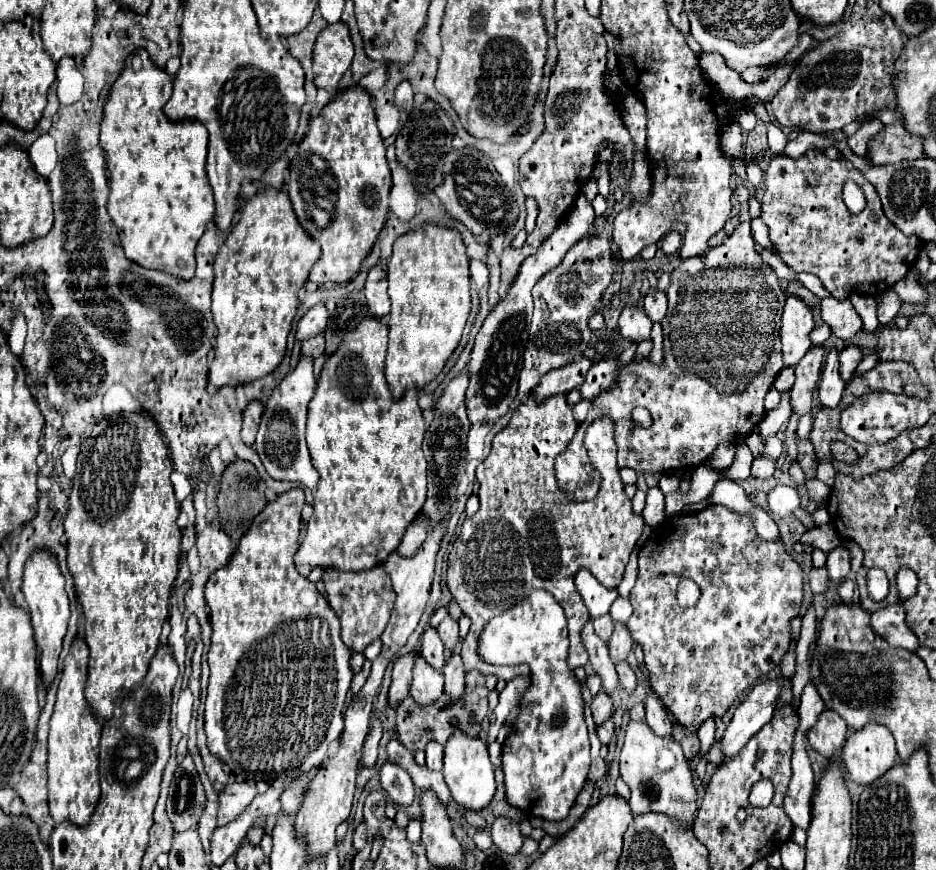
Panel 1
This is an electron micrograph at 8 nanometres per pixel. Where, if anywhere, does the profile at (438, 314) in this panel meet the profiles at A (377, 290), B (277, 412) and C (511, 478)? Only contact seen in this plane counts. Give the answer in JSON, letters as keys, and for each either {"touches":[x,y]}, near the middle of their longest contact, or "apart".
{"A":{"touches":[388,295]},"B":"apart","C":"apart"}

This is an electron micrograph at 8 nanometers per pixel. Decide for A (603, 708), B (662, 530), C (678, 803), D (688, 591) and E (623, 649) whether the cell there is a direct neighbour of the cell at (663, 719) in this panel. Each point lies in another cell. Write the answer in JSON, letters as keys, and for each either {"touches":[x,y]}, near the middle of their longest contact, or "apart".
{"A":"apart","B":{"touches":[663,704]},"C":{"touches":[655,732]},"D":"apart","E":"apart"}

